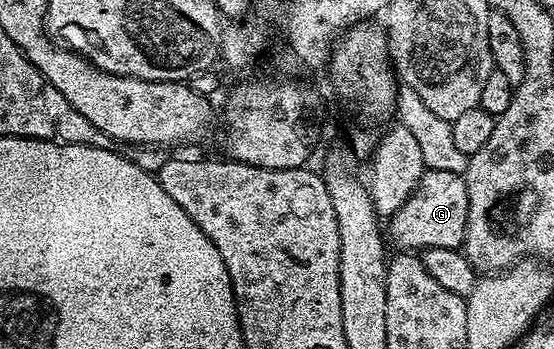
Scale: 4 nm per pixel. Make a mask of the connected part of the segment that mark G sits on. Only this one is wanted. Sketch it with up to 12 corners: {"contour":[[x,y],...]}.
{"contour":[[424,168],[385,233],[399,251],[459,249],[467,182]]}

